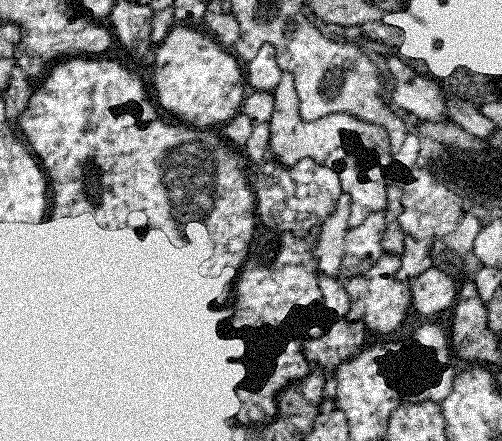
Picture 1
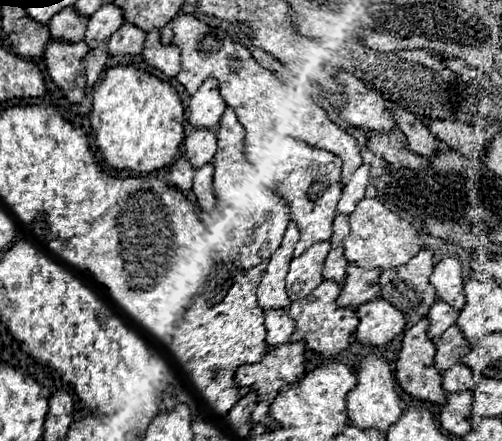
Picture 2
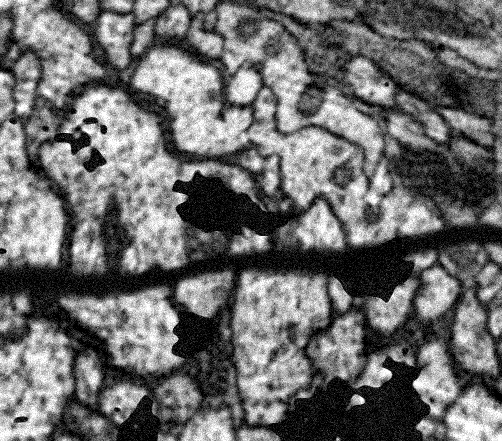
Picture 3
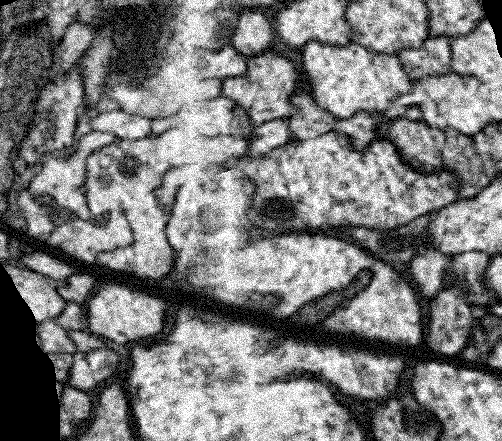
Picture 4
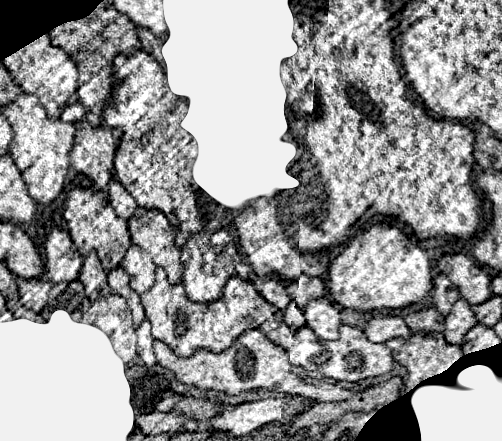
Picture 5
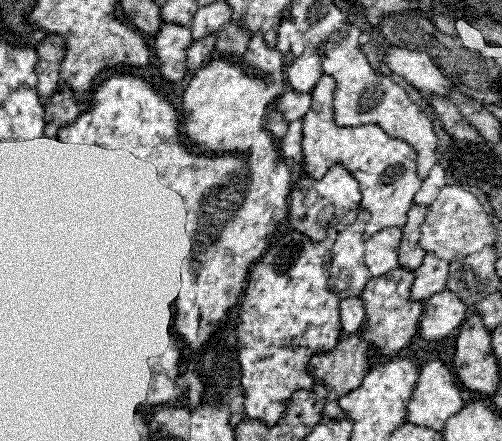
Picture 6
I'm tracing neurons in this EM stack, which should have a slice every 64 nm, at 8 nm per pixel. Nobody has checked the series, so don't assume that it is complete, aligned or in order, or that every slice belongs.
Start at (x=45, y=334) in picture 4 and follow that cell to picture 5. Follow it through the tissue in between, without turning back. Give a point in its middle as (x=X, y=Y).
(x=460, y=319)

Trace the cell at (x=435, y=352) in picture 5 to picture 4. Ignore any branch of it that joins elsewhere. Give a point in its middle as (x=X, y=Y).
(x=32, y=297)

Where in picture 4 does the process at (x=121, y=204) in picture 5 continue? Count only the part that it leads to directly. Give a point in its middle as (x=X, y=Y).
(x=263, y=137)

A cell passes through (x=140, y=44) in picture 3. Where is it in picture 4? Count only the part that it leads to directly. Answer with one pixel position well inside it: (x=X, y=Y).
(x=86, y=341)

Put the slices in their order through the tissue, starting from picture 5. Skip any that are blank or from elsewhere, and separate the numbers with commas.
5, 6, 3, 2, 1, 4

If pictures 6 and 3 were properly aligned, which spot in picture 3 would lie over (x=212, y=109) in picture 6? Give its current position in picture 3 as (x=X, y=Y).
(x=192, y=125)

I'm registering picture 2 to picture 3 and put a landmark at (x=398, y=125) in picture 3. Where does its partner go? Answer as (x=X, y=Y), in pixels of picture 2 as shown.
(x=374, y=140)

